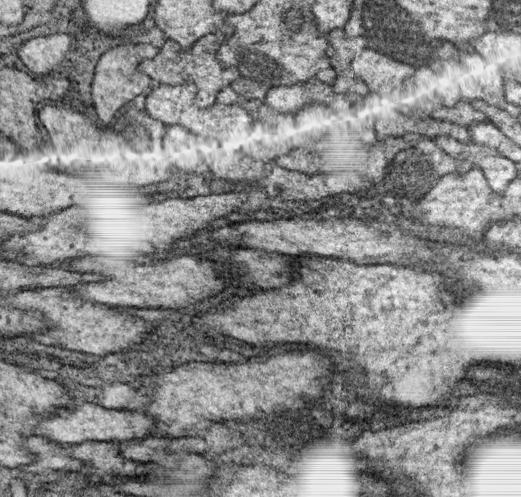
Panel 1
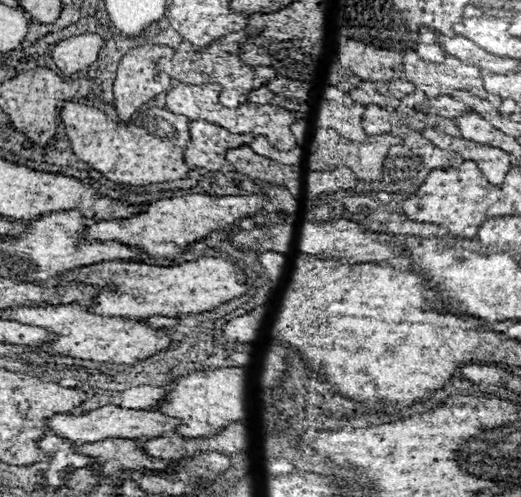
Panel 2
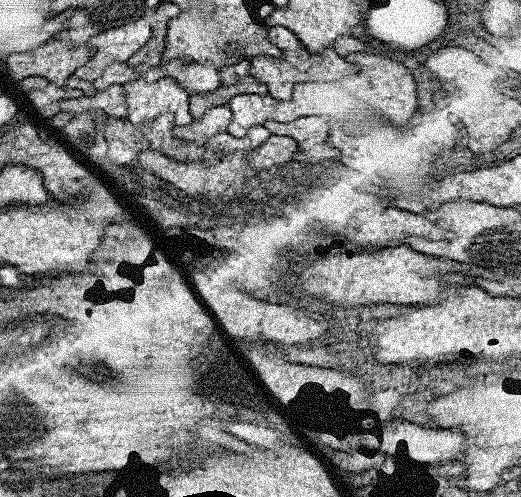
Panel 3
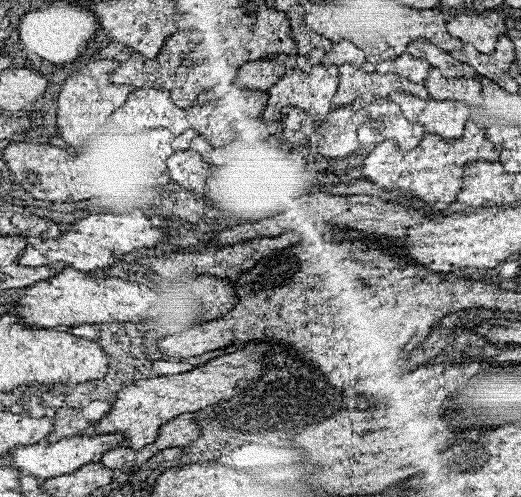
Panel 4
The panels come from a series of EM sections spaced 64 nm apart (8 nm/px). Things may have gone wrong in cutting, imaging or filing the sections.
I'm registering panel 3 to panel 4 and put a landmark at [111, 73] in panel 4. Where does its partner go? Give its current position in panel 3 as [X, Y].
[356, 66]

